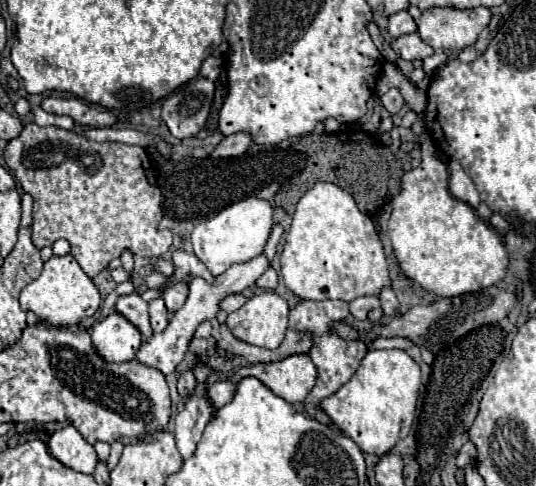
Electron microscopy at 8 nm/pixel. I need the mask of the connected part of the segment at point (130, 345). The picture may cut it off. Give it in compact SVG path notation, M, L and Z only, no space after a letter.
M111 313L91 327L91 341L105 361L123 363L135 359L143 335L121 313Z

